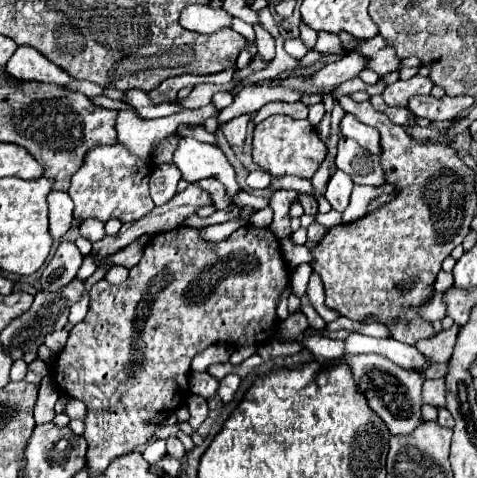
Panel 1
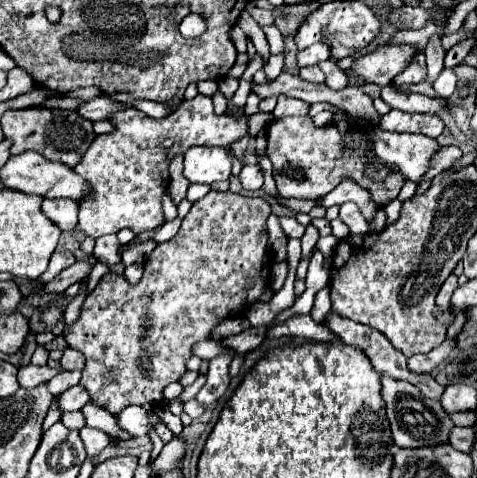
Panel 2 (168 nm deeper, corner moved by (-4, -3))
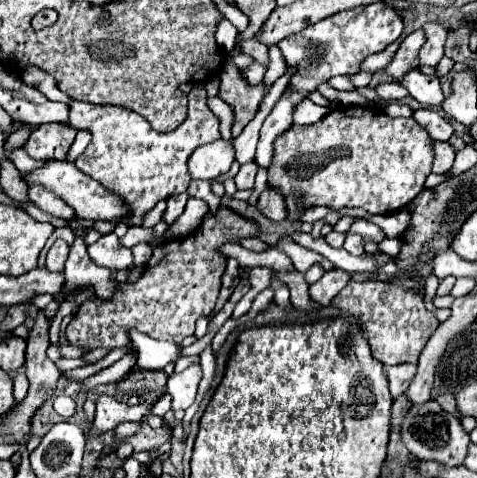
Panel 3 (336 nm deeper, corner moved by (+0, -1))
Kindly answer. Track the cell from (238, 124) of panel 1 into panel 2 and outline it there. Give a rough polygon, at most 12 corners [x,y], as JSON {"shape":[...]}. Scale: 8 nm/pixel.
{"shape":[[200,93],[162,121],[112,115],[74,171],[78,227],[138,235],[164,219],[170,159],[234,145],[248,115]]}

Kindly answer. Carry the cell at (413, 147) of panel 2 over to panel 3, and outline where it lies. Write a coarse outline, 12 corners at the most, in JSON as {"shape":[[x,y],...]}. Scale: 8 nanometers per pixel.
{"shape":[[434,143],[434,173],[448,175],[454,165],[450,143]]}

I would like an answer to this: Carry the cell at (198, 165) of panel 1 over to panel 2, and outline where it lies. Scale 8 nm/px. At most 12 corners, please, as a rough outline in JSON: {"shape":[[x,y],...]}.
{"shape":[[192,147],[184,153],[184,177],[212,185],[230,177],[226,149]]}

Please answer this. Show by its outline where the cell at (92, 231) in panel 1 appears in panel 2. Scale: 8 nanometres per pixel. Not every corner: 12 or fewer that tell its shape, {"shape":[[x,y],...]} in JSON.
{"shape":[[116,235],[96,239],[94,255],[108,263],[112,271],[122,273]]}

